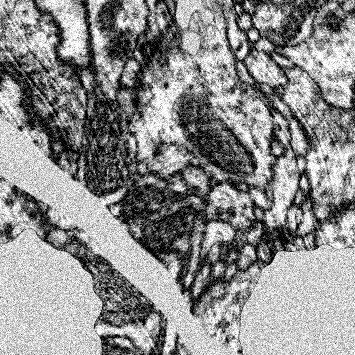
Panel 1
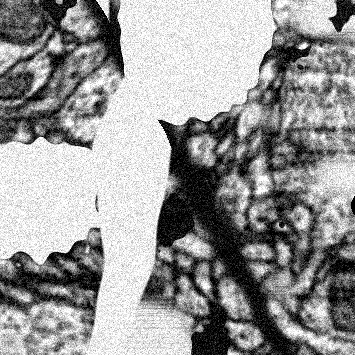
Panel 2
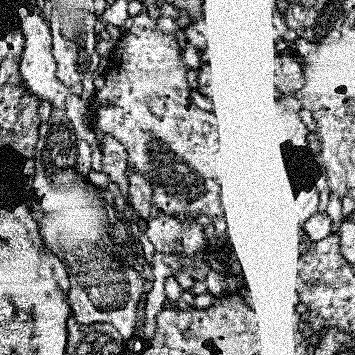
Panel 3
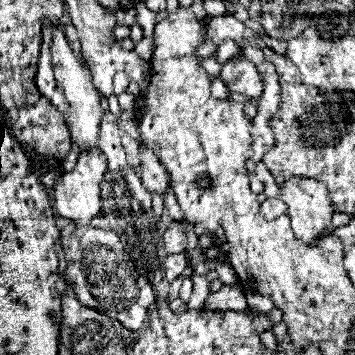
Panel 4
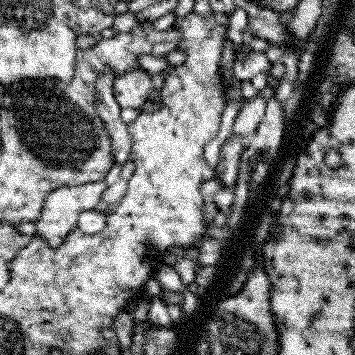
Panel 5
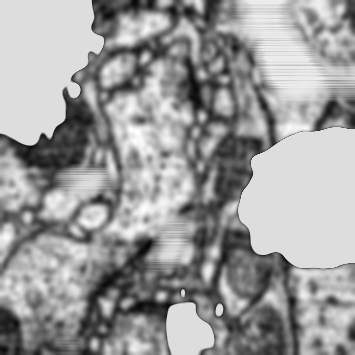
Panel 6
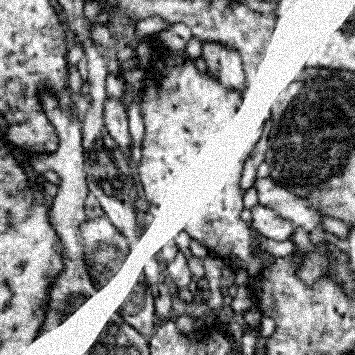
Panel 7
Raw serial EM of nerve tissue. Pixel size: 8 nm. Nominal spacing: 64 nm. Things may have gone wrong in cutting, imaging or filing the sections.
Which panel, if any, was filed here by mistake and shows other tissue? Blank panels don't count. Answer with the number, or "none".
2

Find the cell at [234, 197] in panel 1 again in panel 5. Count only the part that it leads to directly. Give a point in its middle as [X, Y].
[209, 252]

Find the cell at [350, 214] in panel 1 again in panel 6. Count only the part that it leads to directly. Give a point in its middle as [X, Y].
[58, 205]

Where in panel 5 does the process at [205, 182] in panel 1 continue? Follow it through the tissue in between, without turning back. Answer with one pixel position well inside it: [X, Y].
[229, 155]

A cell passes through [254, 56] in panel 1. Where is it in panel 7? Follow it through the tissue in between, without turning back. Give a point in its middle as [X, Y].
[228, 66]

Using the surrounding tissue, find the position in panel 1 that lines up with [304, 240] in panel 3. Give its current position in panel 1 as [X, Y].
[284, 223]

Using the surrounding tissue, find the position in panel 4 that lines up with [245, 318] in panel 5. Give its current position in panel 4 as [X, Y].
[80, 318]

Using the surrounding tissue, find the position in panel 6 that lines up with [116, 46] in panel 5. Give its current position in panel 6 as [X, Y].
[107, 29]

